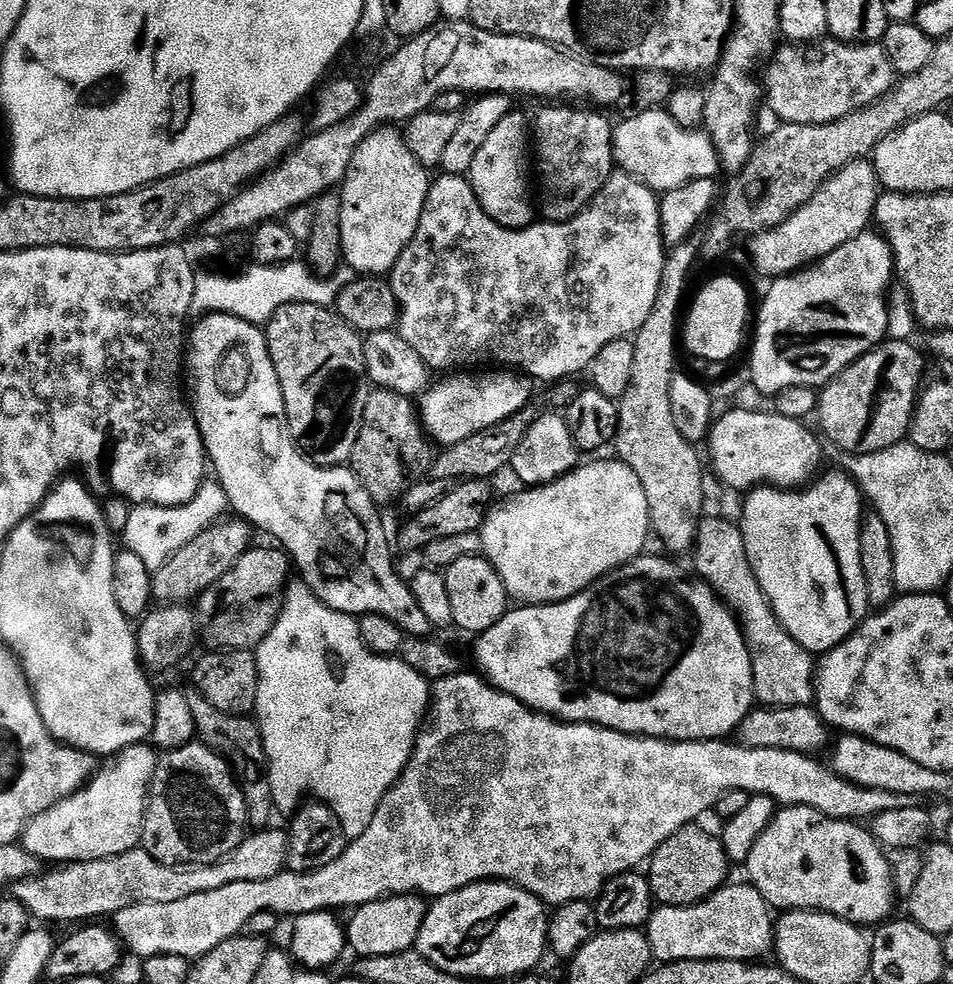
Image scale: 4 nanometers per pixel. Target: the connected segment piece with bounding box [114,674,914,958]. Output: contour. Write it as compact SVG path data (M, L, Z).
M461 674L459 676L451 676L450 678L446 678L445 680L437 680L435 681L434 687L431 689L430 692L430 715L427 717L426 723L423 725L422 731L416 737L416 749L412 751L411 758L408 759L408 765L404 767L404 772L400 775L399 780L397 780L396 784L394 785L387 794L382 798L382 802L378 806L378 810L374 814L374 822L370 822L370 826L366 826L366 830L364 833L358 837L355 837L349 843L348 848L342 854L342 858L338 858L334 862L330 862L330 866L322 866L318 870L314 870L313 872L294 872L291 870L285 870L283 872L278 873L277 876L274 878L266 878L262 882L234 882L234 886L222 886L222 890L210 890L210 894L194 894L194 898L181 898L179 902L158 902L157 904L135 904L134 906L127 908L126 910L122 910L121 912L116 913L114 917L114 931L117 936L120 937L121 941L123 942L124 946L134 955L140 956L140 958L147 958L153 956L162 956L162 955L182 955L187 958L199 958L205 956L210 950L214 950L214 946L218 946L222 942L226 942L232 936L241 935L245 931L247 923L250 922L255 915L262 915L264 913L275 913L276 916L280 918L285 918L285 916L289 916L289 918L295 918L301 916L302 914L310 914L311 912L330 912L333 910L341 910L340 908L348 908L347 910L355 910L361 908L364 904L369 904L370 902L374 902L375 900L384 900L387 896L407 896L409 894L419 894L425 898L439 898L441 896L445 896L446 894L450 894L451 892L456 892L460 888L465 888L466 886L470 886L471 884L479 884L481 882L507 882L509 884L517 884L520 888L525 888L527 892L532 892L534 895L538 897L539 900L544 901L545 905L548 906L559 906L561 904L565 904L566 902L570 902L571 900L592 900L593 898L599 897L600 892L603 890L605 884L608 881L613 880L616 876L621 876L623 872L631 872L633 870L639 869L645 862L651 861L653 854L656 853L658 850L658 846L662 846L662 842L666 842L666 838L670 838L670 834L674 834L678 830L682 830L683 828L689 827L693 822L699 821L696 820L699 818L703 812L711 813L713 809L715 809L717 802L724 795L728 792L733 792L734 790L742 790L743 792L751 792L758 796L770 796L773 800L776 801L777 805L780 806L795 806L801 804L802 806L806 806L807 808L813 808L814 810L818 810L822 813L823 816L829 816L831 820L851 820L853 822L864 822L867 821L869 818L875 818L876 816L882 814L884 811L894 810L895 808L900 807L910 807L914 804L913 797L910 796L896 796L893 792L887 792L886 790L878 790L877 788L863 788L862 786L858 786L854 782L850 782L846 778L842 778L837 772L833 772L831 767L827 763L819 764L819 759L813 758L811 755L804 755L802 753L792 753L790 750L782 750L782 749L752 749L744 747L743 744L739 742L733 742L733 744L728 744L732 742L725 742L723 739L719 740L694 740L691 742L673 742L671 740L653 740L651 738L645 738L643 736L627 736L625 732L615 732L614 730L610 730L609 728L601 728L594 724L574 724L571 722L565 722L563 720L557 720L551 716L545 716L542 712L533 712L531 708L528 708L523 704L520 700L515 700L510 694L506 694L505 692L500 692L497 688L492 687L491 684L488 683L487 680L481 678L479 675L476 676L468 676L469 674Z

